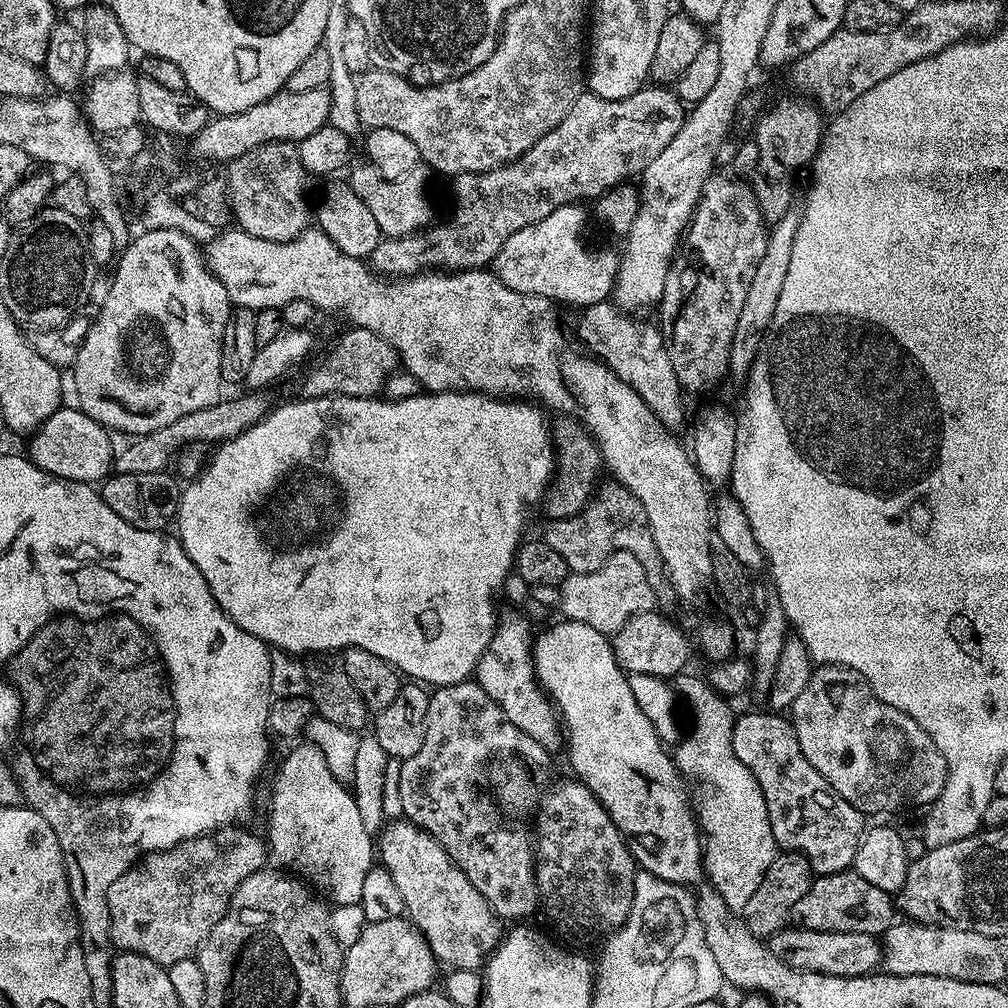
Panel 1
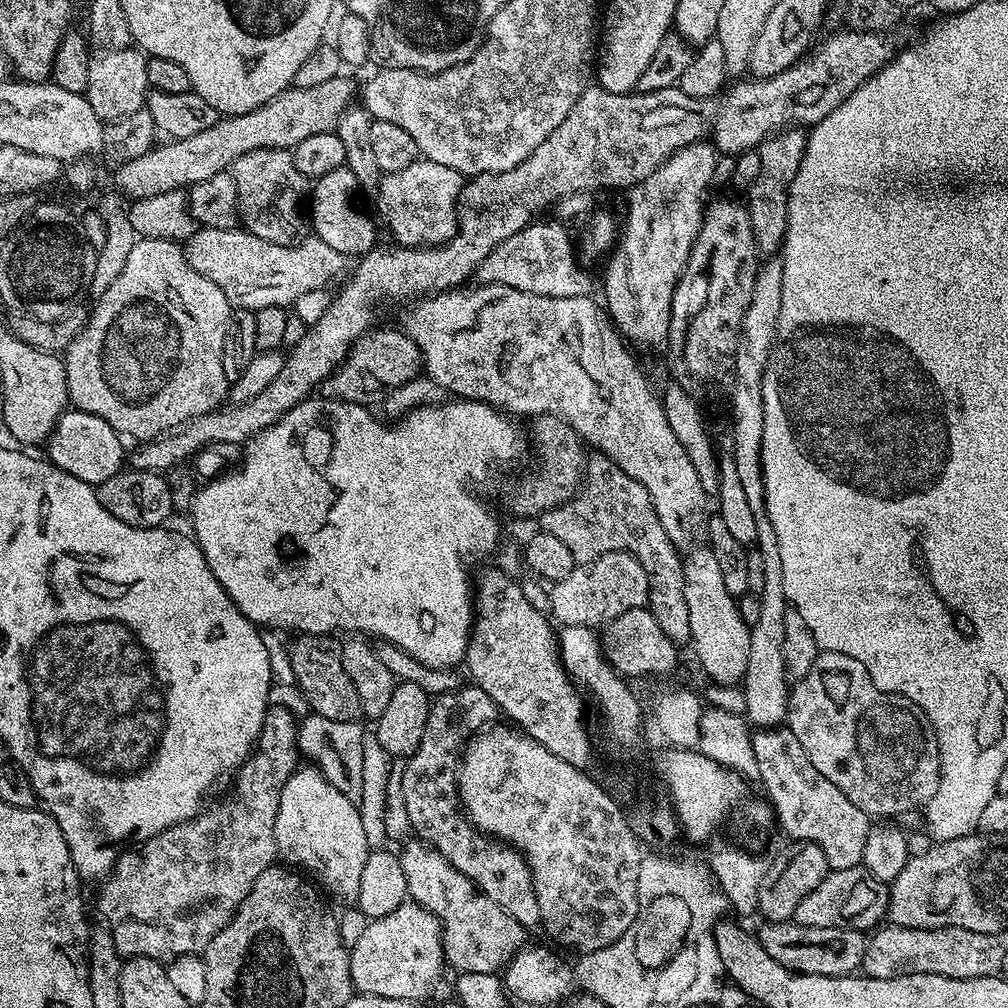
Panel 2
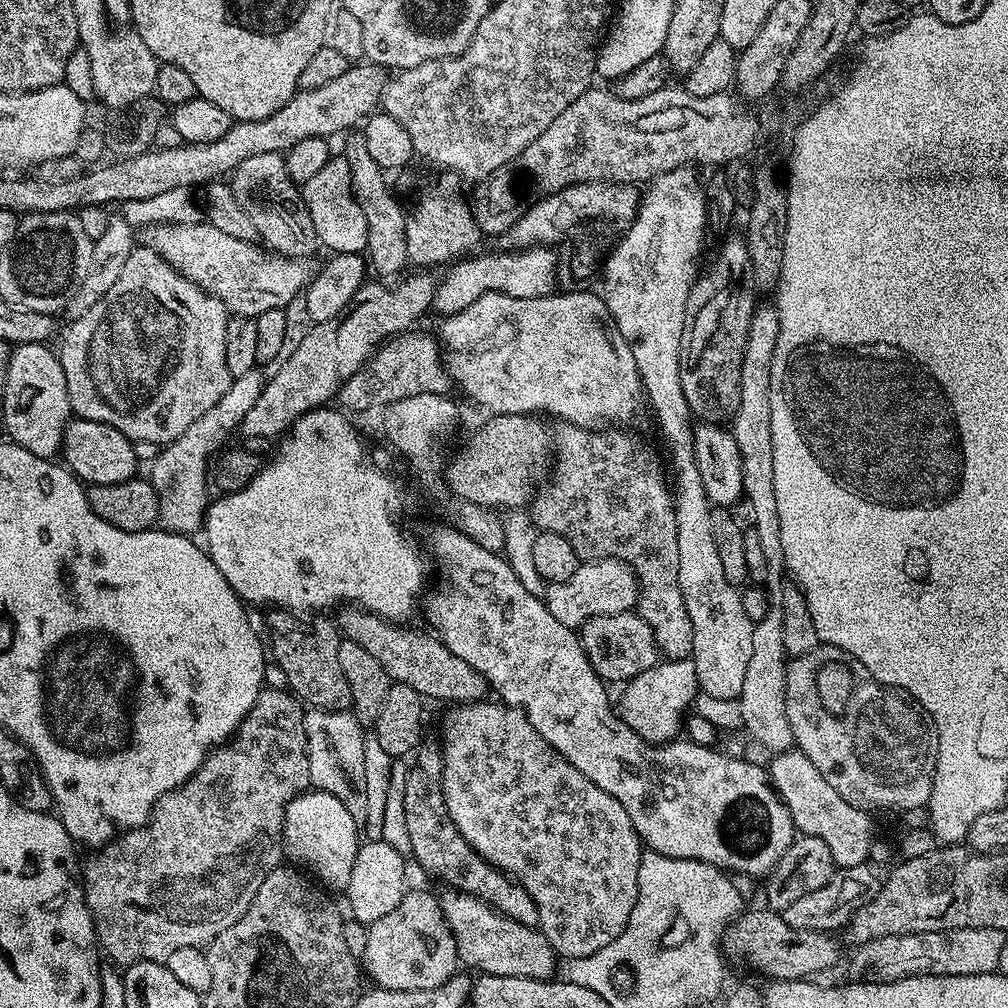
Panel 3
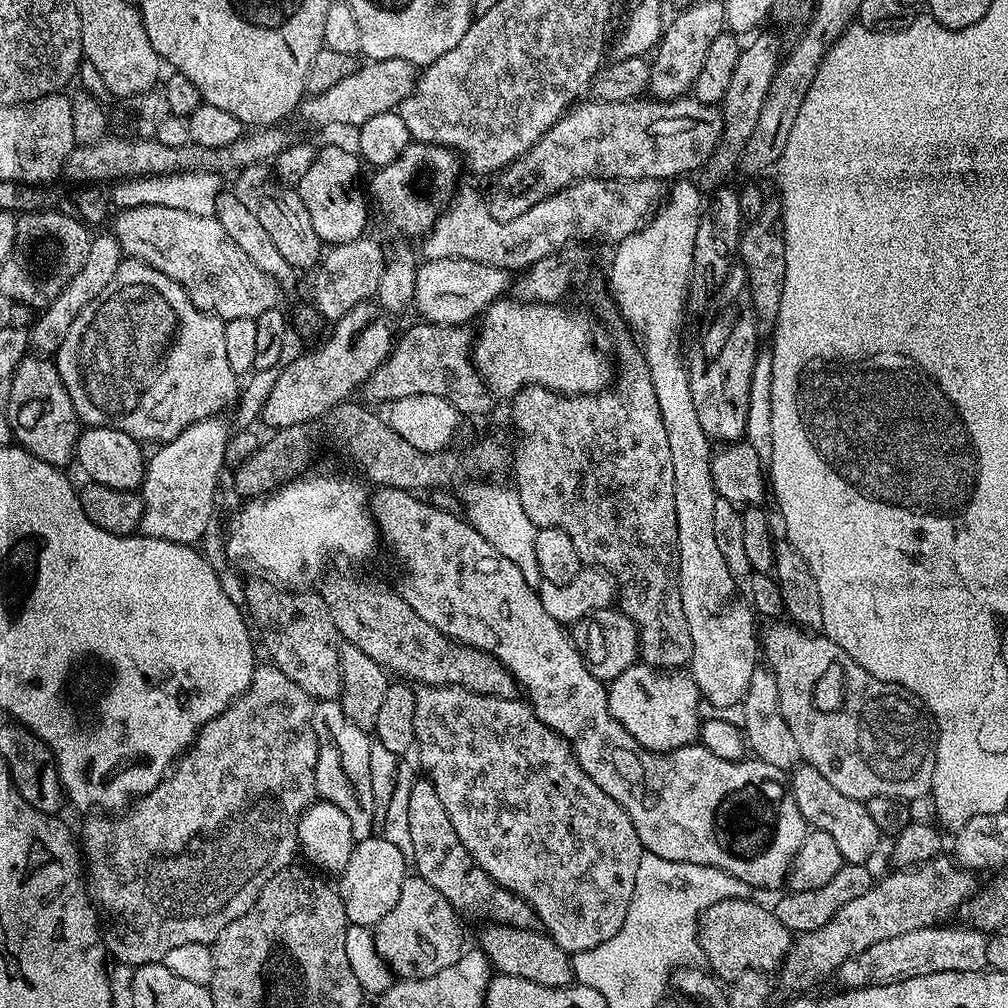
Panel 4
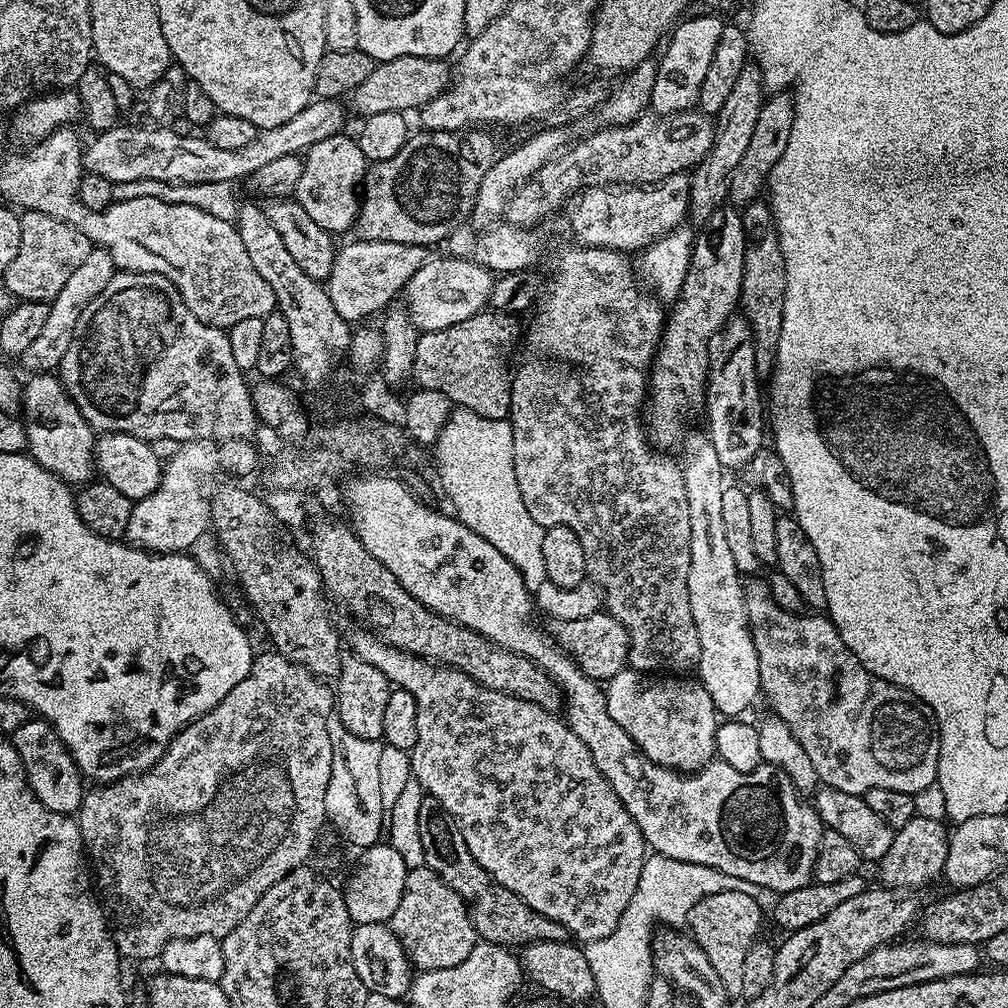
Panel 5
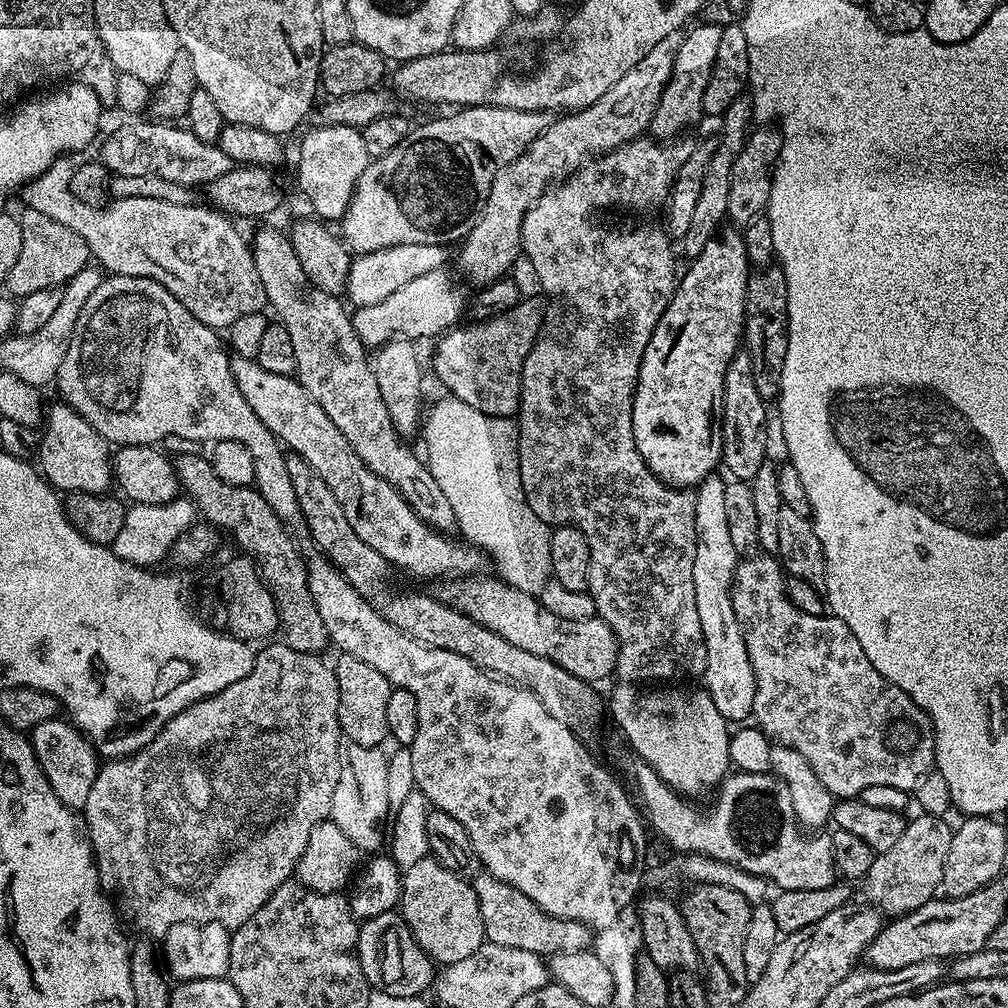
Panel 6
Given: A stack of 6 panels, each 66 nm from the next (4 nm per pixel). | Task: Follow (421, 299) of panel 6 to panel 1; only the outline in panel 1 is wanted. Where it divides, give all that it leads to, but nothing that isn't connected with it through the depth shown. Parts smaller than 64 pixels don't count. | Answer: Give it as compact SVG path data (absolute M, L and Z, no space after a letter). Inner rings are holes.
M580 202L558 206L558 210L542 218L542 222L522 226L518 234L510 234L492 261L491 271L518 294L577 304L580 310L607 301L616 285L620 256L617 249L615 252L612 248L591 248L584 244L584 223L588 216L583 207Z

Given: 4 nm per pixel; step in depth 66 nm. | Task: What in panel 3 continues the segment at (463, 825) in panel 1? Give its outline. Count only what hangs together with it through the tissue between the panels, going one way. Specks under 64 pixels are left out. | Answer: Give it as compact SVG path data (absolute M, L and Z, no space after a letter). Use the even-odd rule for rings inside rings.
M421 743L414 756L412 769L406 778L406 826L410 833L410 856L414 858L432 876L445 880L449 889L465 892L482 902L486 902L494 910L506 914L506 918L514 918L522 926L531 928L539 925L538 910L532 903L532 896L512 877L499 872L493 864L479 856L458 834L458 826L450 818L446 810L444 792L442 790L442 770L444 757L439 743Z

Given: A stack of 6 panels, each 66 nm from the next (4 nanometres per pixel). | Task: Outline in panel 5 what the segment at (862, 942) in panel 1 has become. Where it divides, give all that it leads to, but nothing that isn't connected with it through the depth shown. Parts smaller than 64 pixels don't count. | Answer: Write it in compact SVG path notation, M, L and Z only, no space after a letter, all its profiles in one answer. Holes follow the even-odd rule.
M729 890L726 893L710 894L697 902L688 916L687 927L697 946L710 958L710 966L722 978L722 986L726 986L729 997L740 996L740 971L746 958L746 950L754 947L756 935L766 920L766 912L761 901L749 898L748 895Z

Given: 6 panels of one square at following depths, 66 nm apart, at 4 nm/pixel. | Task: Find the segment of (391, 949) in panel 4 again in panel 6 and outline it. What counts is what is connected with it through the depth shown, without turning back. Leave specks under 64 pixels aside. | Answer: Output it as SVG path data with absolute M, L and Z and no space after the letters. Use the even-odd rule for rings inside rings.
M431 855L424 856L422 862L403 873L398 911L410 926L420 949L437 965L462 962L462 958L470 958L470 954L486 942L478 898L471 883L461 873L442 866Z

